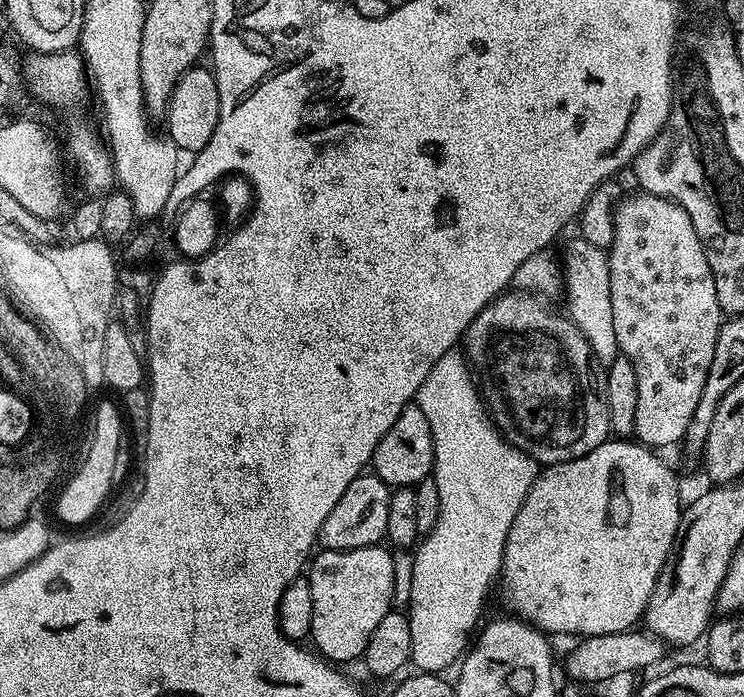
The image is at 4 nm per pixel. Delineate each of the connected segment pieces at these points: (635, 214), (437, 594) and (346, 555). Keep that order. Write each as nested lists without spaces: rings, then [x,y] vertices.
[[[648,192],[625,195],[617,203],[614,213],[614,238],[607,254],[610,266],[610,306],[614,306],[614,335],[618,338],[620,355],[631,362],[634,374],[638,374],[638,410],[634,413],[635,439],[653,450],[668,448],[671,444],[679,445],[686,434],[686,426],[690,426],[690,418],[694,418],[698,398],[702,398],[702,386],[706,382],[710,358],[714,358],[714,342],[718,342],[718,330],[722,323],[710,262],[706,262],[706,254],[702,242],[698,242],[698,234],[694,234],[694,222],[690,222],[690,216],[682,210],[682,206],[678,206],[673,200],[652,196]]]
[[[459,351],[447,352],[438,358],[438,362],[434,362],[430,374],[426,374],[416,392],[414,402],[422,414],[426,414],[426,422],[430,422],[430,434],[434,442],[431,479],[438,486],[440,509],[438,522],[434,522],[431,530],[419,541],[412,558],[412,581],[408,584],[406,607],[412,647],[410,664],[424,674],[444,674],[452,663],[453,667],[468,651],[470,641],[481,623],[480,611],[484,608],[484,599],[488,596],[492,579],[495,581],[500,573],[510,526],[524,504],[530,486],[536,481],[538,465],[534,457],[509,444],[500,435],[485,409],[468,361]]]
[[[384,546],[371,548],[355,548],[345,552],[320,550],[311,557],[306,579],[310,586],[310,594],[314,600],[314,616],[312,618],[311,643],[315,651],[329,662],[340,660],[359,661],[366,650],[366,642],[370,642],[370,634],[378,627],[378,622],[393,611],[392,595],[396,592],[398,577],[394,574],[393,553],[387,552]]]

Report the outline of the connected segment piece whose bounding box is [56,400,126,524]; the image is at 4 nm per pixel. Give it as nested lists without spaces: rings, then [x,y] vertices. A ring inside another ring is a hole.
[[[104,400],[96,408],[96,425],[92,428],[92,441],[84,461],[76,468],[76,473],[68,480],[68,485],[56,500],[56,516],[64,524],[84,524],[104,504],[104,499],[112,492],[112,479],[116,476],[116,463],[120,460],[120,435],[126,431],[122,422],[122,412],[110,401]]]

